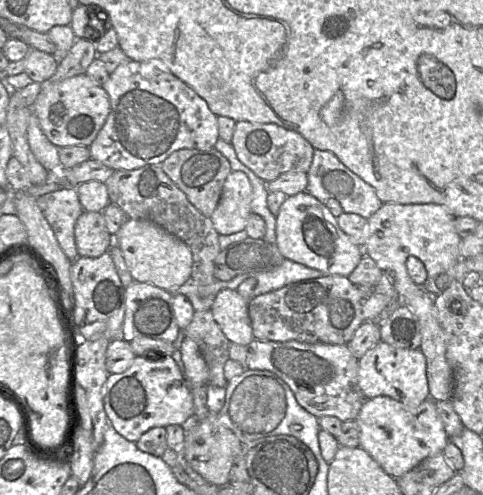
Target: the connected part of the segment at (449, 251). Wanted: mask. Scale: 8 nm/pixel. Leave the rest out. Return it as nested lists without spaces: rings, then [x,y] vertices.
[[[383,203],[378,211],[367,219],[368,237],[362,250],[382,272],[393,274],[400,306],[416,306],[422,304],[422,296],[432,296],[409,277],[405,265],[408,256],[414,256],[424,264],[427,279],[435,279],[460,260],[461,237],[455,229],[454,219],[441,205],[395,203]]]

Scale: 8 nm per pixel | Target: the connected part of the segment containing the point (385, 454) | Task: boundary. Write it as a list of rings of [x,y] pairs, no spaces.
[[[376,396],[366,399],[355,420],[360,428],[360,447],[394,479],[425,458],[442,453],[449,441],[432,398],[418,406],[407,406],[389,396]]]

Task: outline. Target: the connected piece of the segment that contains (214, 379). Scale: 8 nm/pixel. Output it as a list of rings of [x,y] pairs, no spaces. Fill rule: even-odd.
[[[211,310],[195,311],[193,319],[185,329],[185,336],[191,338],[208,366],[208,384],[226,387],[224,365],[229,358],[230,341],[213,318]]]

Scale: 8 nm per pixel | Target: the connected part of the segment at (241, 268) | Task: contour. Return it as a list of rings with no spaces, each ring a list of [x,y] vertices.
[[[248,236],[220,251],[214,261],[214,277],[230,281],[241,274],[271,271],[279,267],[283,259],[276,244]]]

